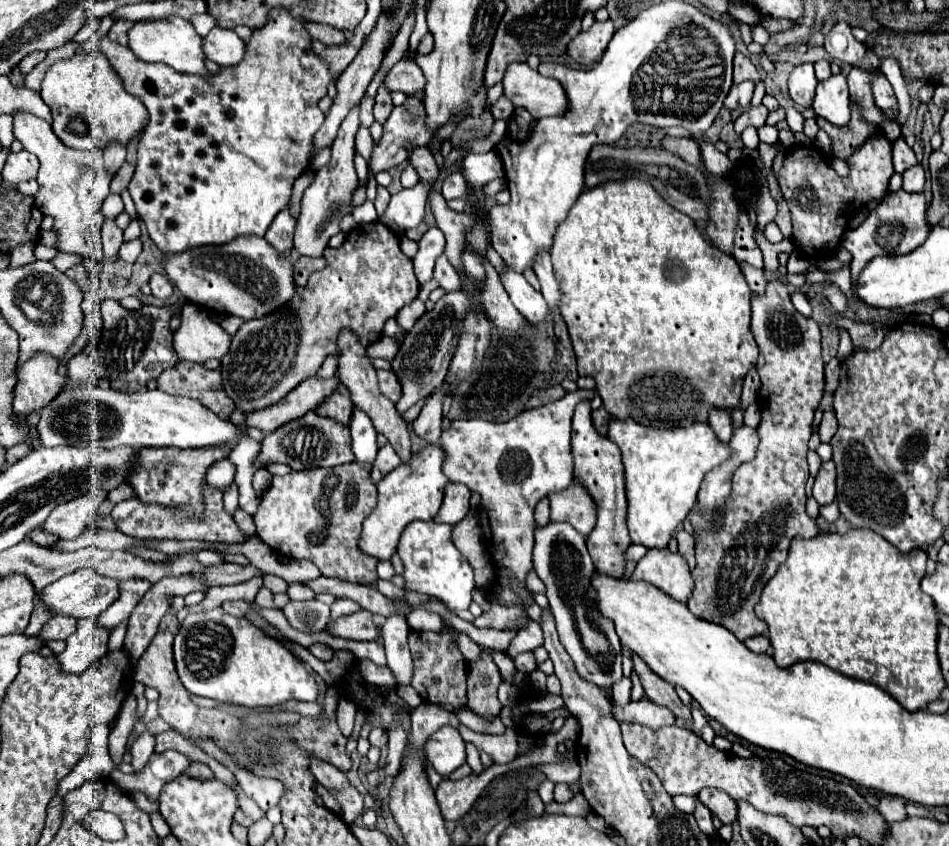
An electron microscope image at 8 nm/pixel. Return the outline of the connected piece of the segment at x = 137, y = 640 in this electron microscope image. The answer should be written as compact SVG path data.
M178 576L178 578L164 578L146 592L142 602L136 606L136 610L130 616L128 632L124 640L124 652L128 652L134 668L138 666L142 652L148 648L150 640L158 632L158 624L166 612L166 598L178 594L186 596L188 592L194 590L204 590L200 580L192 576Z

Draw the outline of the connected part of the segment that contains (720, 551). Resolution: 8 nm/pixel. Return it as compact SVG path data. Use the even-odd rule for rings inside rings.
M774 280L768 282L764 296L752 294L752 334L766 358L766 364L758 368L762 380L758 394L762 420L756 428L760 444L754 460L742 464L732 476L732 500L724 528L716 536L696 532L694 592L686 602L694 616L728 628L738 640L766 632L764 620L754 614L754 604L760 600L766 582L786 560L792 538L820 534L816 520L806 514L804 492L812 418L824 392L818 324L798 314L790 302L788 288ZM784 464L790 464L788 472ZM772 510L780 510L780 514L770 514Z

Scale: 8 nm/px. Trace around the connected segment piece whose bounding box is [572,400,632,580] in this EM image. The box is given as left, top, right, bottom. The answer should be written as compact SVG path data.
M582 400L572 418L572 454L574 454L574 464L576 464L576 478L578 484L586 488L586 492L592 496L598 512L598 522L596 528L590 532L586 538L586 546L590 548L590 556L594 560L594 566L600 574L606 574L610 578L624 578L624 566L626 566L626 550L632 544L626 528L626 492L624 492L624 468L622 468L622 458L620 458L620 448L600 436L592 424L592 408L590 400Z

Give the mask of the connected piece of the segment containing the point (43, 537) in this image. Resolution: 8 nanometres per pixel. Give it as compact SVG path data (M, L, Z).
M38 528L38 530L30 532L30 540L36 542L36 544L40 544L40 546L44 546L44 548L50 548L58 538L56 538L56 536L50 536L50 534L46 534L46 532L42 532L42 530Z

